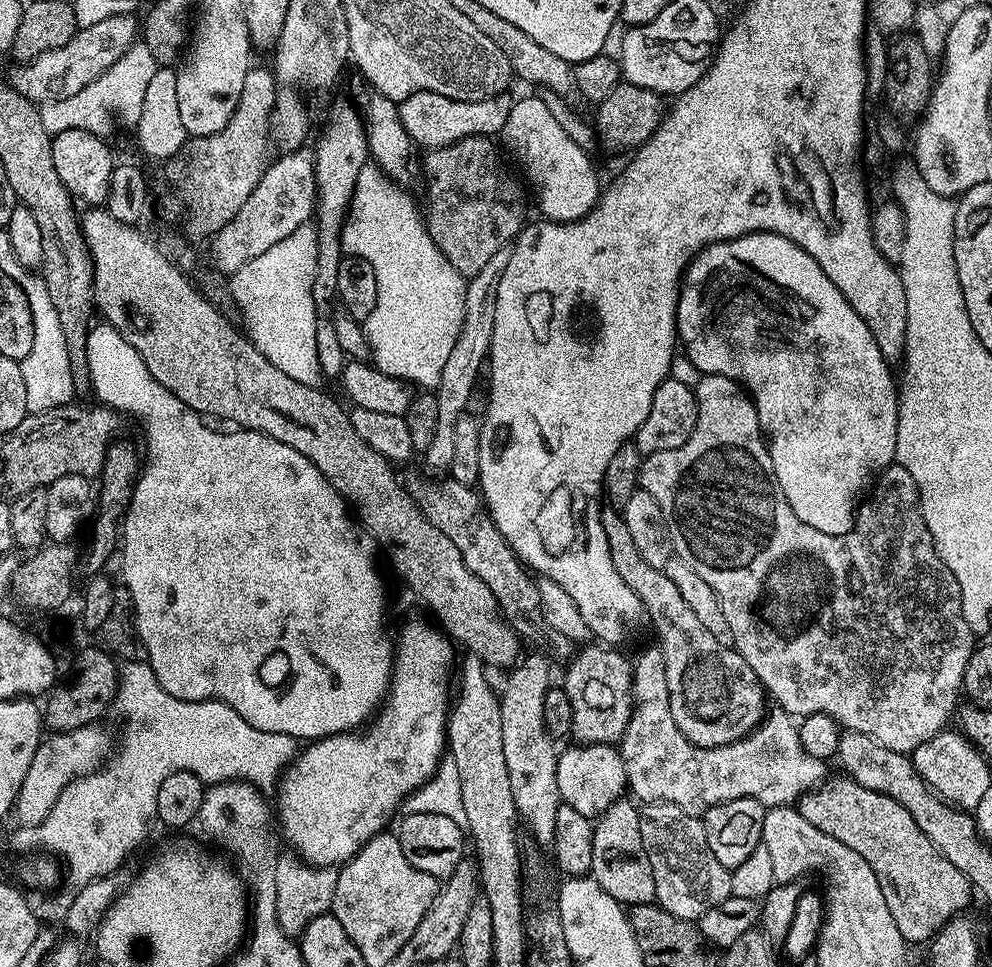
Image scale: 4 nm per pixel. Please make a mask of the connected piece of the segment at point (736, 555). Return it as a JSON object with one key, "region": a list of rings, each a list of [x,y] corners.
{"region":[[[701,375],[694,391],[698,402],[698,422],[694,426],[694,434],[690,434],[690,438],[686,438],[686,442],[674,450],[662,450],[644,456],[638,484],[651,494],[654,502],[658,502],[658,507],[662,509],[662,518],[666,518],[675,555],[706,582],[710,582],[718,594],[718,602],[722,602],[722,614],[726,614],[726,622],[730,622],[732,644],[736,651],[742,654],[742,658],[746,658],[750,670],[754,670],[763,684],[765,693],[771,699],[773,696],[780,703],[777,705],[793,718],[826,714],[837,720],[841,729],[866,734],[874,738],[874,742],[886,746],[886,750],[905,754],[930,742],[930,738],[949,727],[948,719],[951,716],[953,719],[961,703],[959,700],[962,700],[964,671],[974,651],[974,634],[966,618],[962,618],[962,594],[958,578],[954,578],[952,571],[942,562],[934,546],[934,538],[924,521],[924,512],[920,509],[920,491],[918,482],[914,482],[914,474],[893,462],[876,481],[867,499],[857,508],[856,521],[850,531],[841,536],[822,534],[822,530],[806,526],[806,522],[802,522],[802,518],[790,510],[790,502],[786,502],[786,494],[782,494],[776,481],[766,437],[760,431],[756,406],[743,387],[725,376]]]}

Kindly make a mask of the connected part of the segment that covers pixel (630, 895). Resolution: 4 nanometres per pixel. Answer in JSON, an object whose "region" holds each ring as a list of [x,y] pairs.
{"region":[[[631,799],[614,801],[610,810],[603,812],[595,821],[594,862],[590,875],[619,904],[631,906],[655,901],[654,870],[650,866],[650,858],[646,858],[646,846],[642,846],[640,808]]]}

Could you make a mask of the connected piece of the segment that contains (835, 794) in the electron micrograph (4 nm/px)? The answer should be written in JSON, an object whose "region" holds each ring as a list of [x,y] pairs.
{"region":[[[847,774],[839,775],[829,775],[800,797],[802,818],[822,830],[822,834],[830,834],[830,838],[838,838],[838,842],[850,846],[870,865],[878,886],[882,886],[890,915],[909,945],[931,941],[953,916],[965,911],[964,907],[974,897],[972,883],[918,830],[918,822],[914,822],[906,806],[898,806],[886,794],[866,790],[866,786],[854,782]]]}

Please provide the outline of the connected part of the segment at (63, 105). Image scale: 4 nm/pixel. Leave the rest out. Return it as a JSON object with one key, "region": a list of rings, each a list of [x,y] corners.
{"region":[[[137,42],[106,70],[106,74],[99,76],[90,86],[78,90],[65,100],[51,100],[39,105],[42,126],[46,126],[51,137],[62,134],[62,130],[90,130],[96,136],[104,136],[107,128],[112,124],[112,115],[116,115],[122,123],[135,126],[138,114],[142,114],[142,98],[146,94],[146,85],[150,78],[154,78],[158,65],[154,54],[150,54],[143,42]]]}

